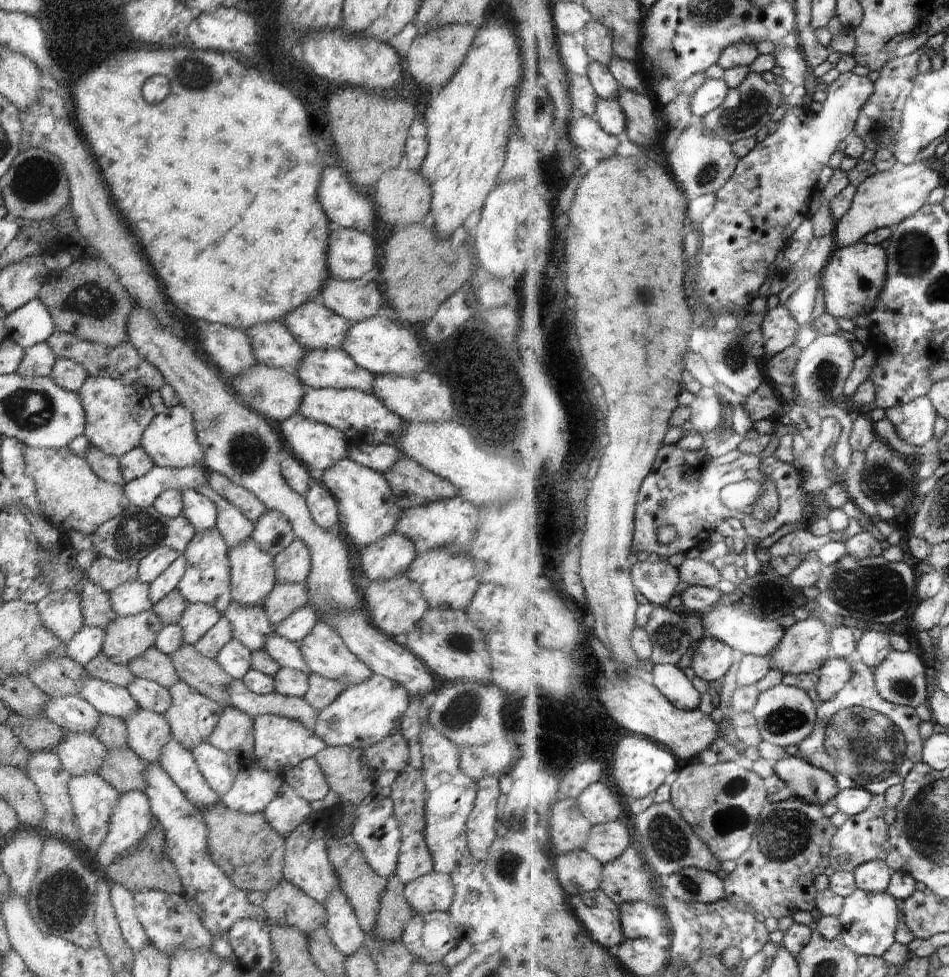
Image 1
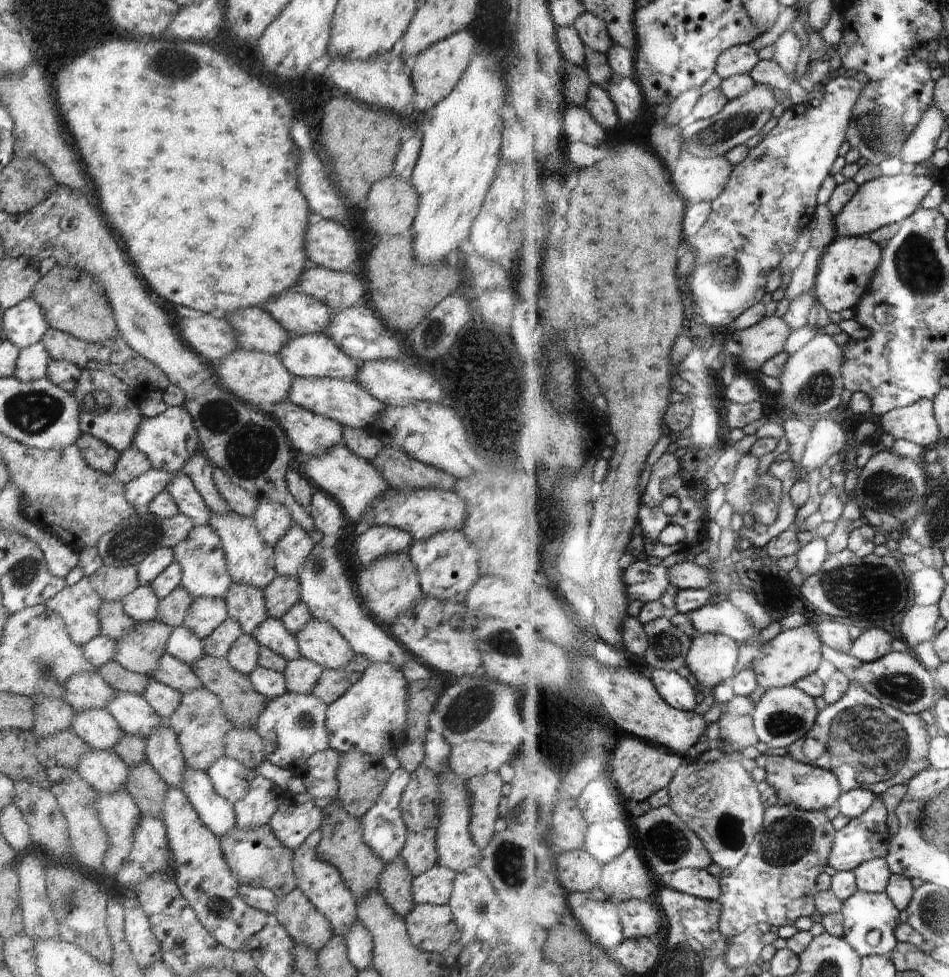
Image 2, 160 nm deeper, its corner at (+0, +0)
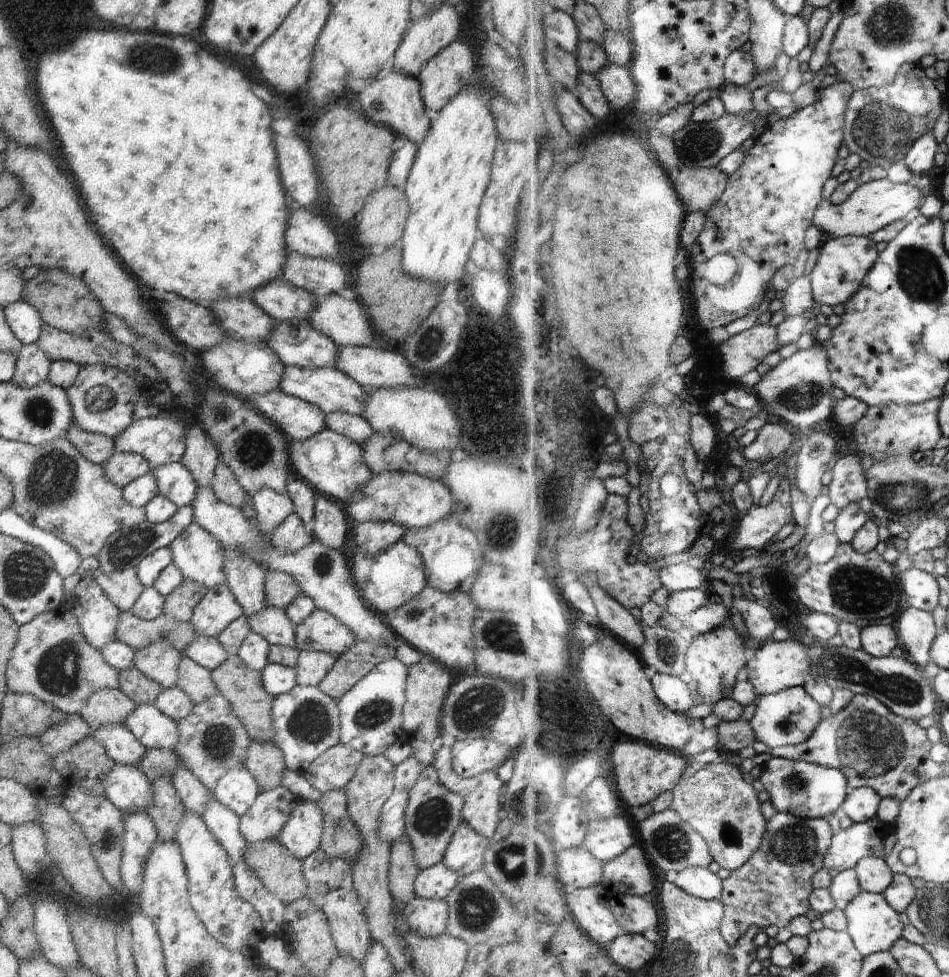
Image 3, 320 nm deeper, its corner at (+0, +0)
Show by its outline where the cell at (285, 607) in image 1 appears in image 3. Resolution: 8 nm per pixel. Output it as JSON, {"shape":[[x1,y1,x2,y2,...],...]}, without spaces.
{"shape":[[265,571,265,599,267,606,285,609,300,593,299,584,289,574]]}

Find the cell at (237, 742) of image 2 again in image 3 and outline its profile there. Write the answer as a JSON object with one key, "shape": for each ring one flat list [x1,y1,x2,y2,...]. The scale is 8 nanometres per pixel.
{"shape":[[252,740,243,766,255,778,262,791,282,785,282,772,288,769,280,749,274,743,257,743]]}

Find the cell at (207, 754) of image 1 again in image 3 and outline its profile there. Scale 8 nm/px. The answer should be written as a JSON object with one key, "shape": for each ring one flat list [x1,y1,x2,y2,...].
{"shape":[[244,766,229,770,220,778,212,794,239,817,244,816,261,793,255,778]]}

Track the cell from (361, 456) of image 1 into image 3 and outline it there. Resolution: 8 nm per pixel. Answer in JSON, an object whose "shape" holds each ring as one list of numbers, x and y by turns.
{"shape":[[347,412,325,413,325,423,334,432,351,438,358,444,367,441,375,430,360,415,353,415]]}

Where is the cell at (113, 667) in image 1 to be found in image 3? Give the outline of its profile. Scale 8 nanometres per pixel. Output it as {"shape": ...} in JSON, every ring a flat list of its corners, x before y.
{"shape":[[136,667,119,671,119,689,128,695,137,705,153,704,157,696,163,691,160,683,144,676]]}

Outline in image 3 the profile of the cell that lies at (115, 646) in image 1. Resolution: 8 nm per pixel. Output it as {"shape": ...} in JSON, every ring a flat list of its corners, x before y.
{"shape":[[158,641,133,651,134,667,164,689,177,686,182,654,167,641]]}

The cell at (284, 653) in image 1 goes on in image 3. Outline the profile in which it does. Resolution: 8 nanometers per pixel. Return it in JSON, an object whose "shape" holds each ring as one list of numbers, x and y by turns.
{"shape":[[264,607,248,618,251,632,263,636,271,645,296,647,296,625,288,618,285,609]]}

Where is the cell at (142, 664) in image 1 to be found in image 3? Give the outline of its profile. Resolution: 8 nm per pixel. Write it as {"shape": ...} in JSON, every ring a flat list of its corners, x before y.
{"shape":[[186,656,181,657,177,673,177,687,196,705,220,694,212,680,212,671]]}

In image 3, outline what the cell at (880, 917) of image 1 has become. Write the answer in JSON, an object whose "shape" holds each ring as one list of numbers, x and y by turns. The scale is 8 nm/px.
{"shape":[[862,891,848,908,846,914,850,918,850,934,856,938,856,946,864,956,869,957,882,950,893,950,894,945,904,936,905,926,900,913,890,906,886,893]]}

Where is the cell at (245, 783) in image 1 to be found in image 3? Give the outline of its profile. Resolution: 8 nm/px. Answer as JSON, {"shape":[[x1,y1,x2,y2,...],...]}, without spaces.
{"shape":[[283,785,261,791,250,810,240,817,239,829,242,836,250,845,276,839,298,800,298,796]]}

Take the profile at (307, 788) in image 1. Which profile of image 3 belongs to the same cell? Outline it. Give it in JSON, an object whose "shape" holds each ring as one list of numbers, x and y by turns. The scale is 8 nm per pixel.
{"shape":[[342,743,325,750,302,775,320,792,344,789,354,778,364,754]]}

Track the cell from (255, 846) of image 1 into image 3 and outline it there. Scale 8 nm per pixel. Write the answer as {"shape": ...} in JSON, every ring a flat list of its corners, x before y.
{"shape":[[268,839,247,846,246,858,261,883,285,906,307,896,308,885,302,861,286,850,277,839]]}

